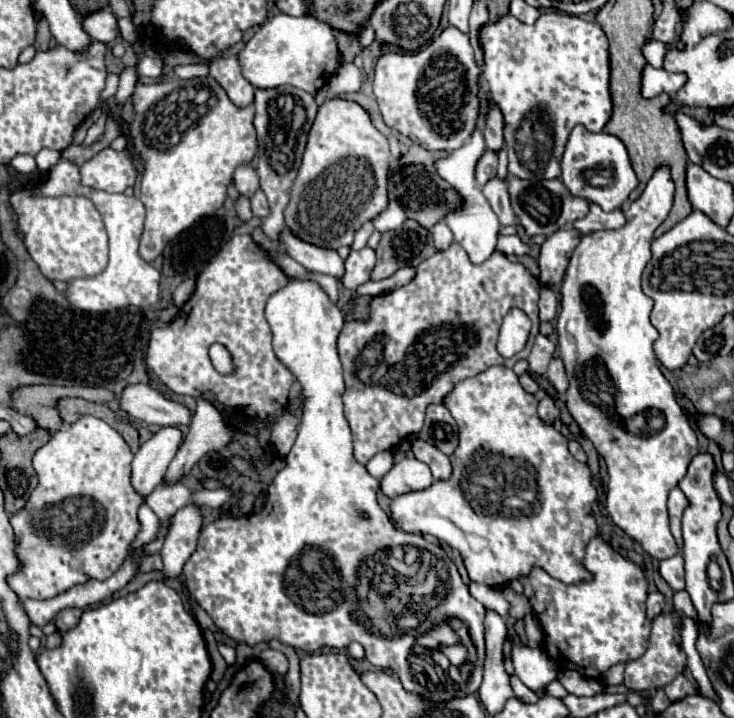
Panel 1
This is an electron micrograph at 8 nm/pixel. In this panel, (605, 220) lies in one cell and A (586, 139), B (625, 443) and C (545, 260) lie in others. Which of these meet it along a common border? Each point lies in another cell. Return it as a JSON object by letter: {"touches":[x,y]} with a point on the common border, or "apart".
{"A":{"touches":[603,209]},"B":{"touches":[609,229]},"C":{"touches":[577,229]}}

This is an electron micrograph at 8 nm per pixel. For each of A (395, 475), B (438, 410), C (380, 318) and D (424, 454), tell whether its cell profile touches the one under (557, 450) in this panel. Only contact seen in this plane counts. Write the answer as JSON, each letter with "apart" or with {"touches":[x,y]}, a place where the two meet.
{"A":{"touches":[414,490]},"B":{"touches":[455,424]},"C":{"touches":[475,375]},"D":{"touches":[450,474]}}

